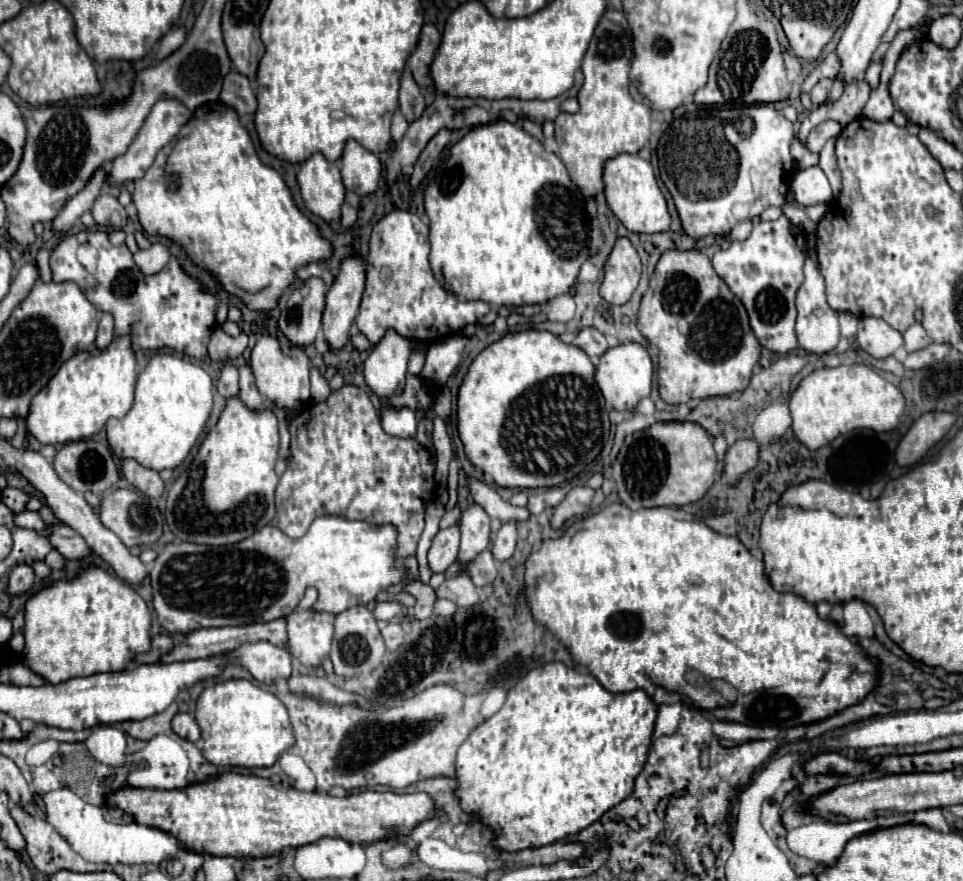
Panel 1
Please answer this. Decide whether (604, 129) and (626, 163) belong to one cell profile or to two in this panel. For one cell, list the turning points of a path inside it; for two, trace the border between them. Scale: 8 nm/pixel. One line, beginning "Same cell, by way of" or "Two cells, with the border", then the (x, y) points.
Two cells, with the border (603, 193), (604, 183), (602, 174), (605, 161), (621, 153), (641, 153)

